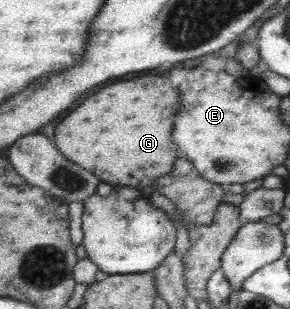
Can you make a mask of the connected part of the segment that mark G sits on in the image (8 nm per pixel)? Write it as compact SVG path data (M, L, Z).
M158 75L108 85L58 123L54 141L70 161L86 165L90 173L98 173L102 183L144 187L148 191L158 177L174 167L176 147L170 131L174 115L180 111L178 97L180 93L170 79Z

